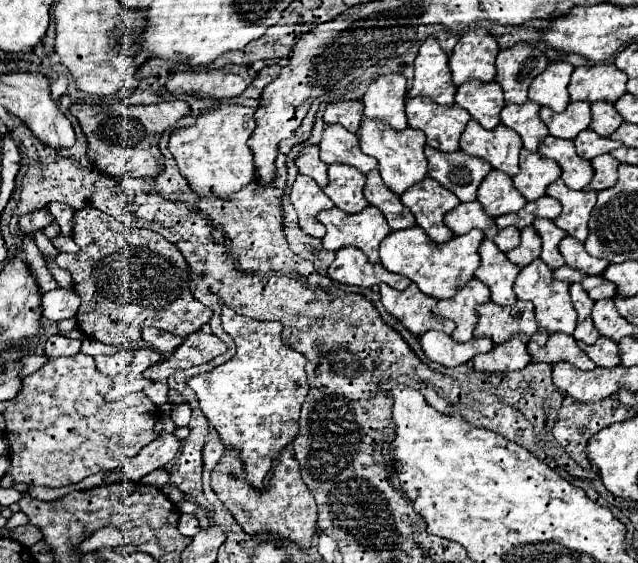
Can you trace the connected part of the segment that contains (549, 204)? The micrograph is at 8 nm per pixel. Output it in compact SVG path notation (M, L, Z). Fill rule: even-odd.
M541 196L535 202L527 202L527 206L521 212L513 212L513 214L503 214L497 216L495 222L499 228L507 228L507 226L517 226L519 230L529 226L535 218L549 218L555 220L561 214L561 202L551 198L551 196Z

